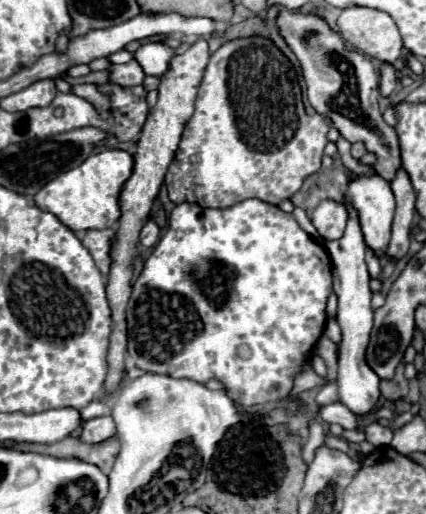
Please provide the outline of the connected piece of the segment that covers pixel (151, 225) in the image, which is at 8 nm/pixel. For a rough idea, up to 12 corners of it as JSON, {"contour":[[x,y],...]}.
{"contour":[[150,218],[140,232],[142,246],[154,246],[160,230]]}

